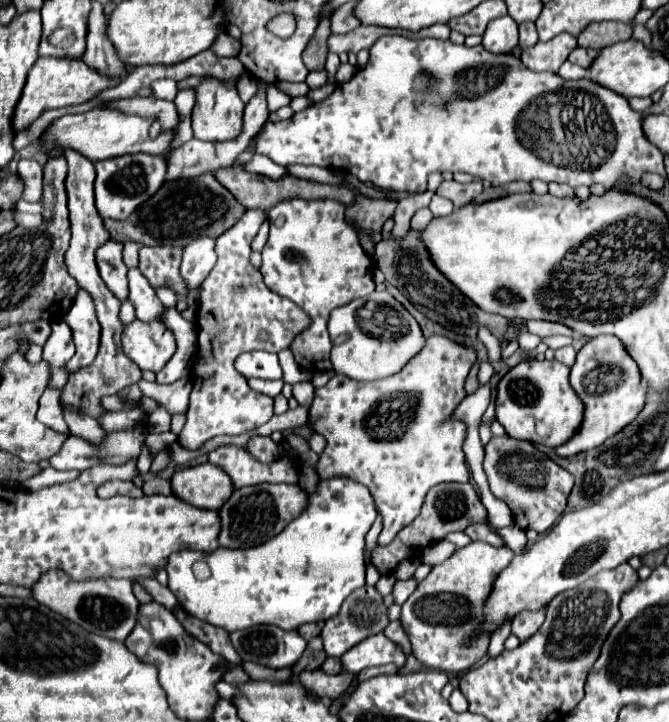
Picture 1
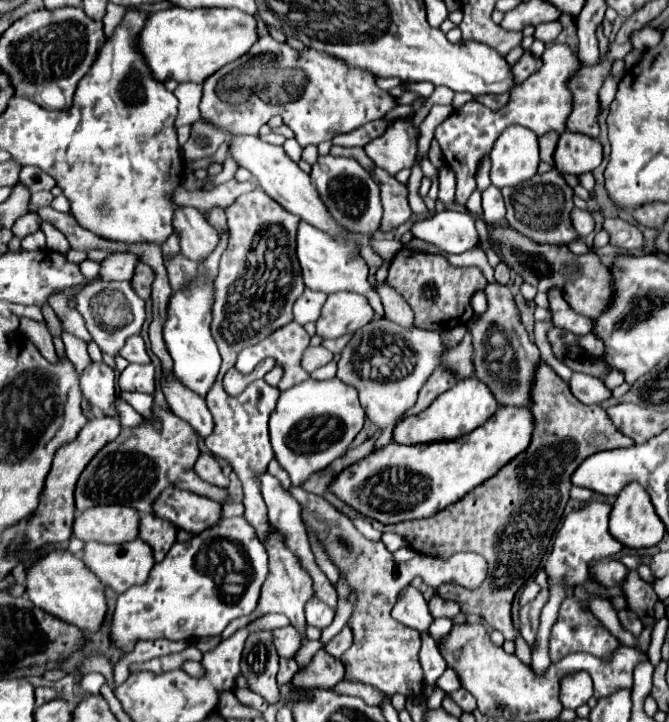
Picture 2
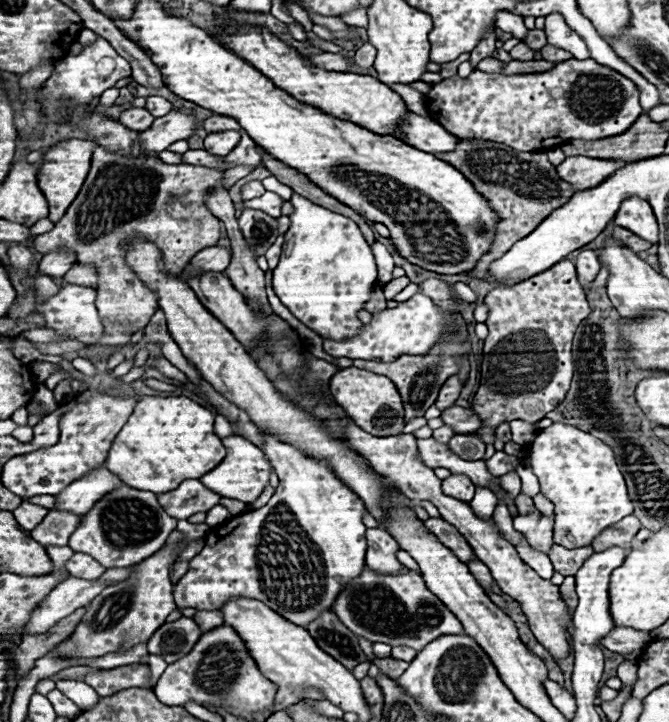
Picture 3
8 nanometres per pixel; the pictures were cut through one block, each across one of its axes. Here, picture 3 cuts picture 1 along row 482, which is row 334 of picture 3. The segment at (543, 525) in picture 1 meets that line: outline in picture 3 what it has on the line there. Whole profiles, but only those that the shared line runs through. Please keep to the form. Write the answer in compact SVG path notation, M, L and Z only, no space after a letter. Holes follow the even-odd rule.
M562 260L560 264L554 264L552 268L532 276L530 280L524 280L520 284L512 284L512 286L496 286L494 290L488 292L488 296L484 298L484 302L488 304L490 312L488 312L488 320L486 320L486 326L490 330L488 338L484 340L484 350L482 350L482 378L480 378L480 388L472 400L472 410L480 416L482 424L484 426L498 426L502 422L512 422L512 420L526 420L530 424L542 420L548 412L552 412L566 396L568 388L570 388L570 380L572 380L572 356L570 356L570 346L572 346L572 336L578 328L578 324L590 314L590 306L588 306L588 300L586 300L586 294L584 294L584 286L578 282L576 278L576 266L572 260Z

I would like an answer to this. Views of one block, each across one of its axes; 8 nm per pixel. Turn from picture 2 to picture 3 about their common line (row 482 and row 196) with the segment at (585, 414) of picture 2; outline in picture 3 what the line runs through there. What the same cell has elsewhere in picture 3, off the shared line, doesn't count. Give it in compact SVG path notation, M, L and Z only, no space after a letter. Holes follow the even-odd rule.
M460 140L456 150L446 154L434 154L434 156L458 168L474 184L474 188L482 192L482 196L488 200L488 204L492 204L492 210L500 218L496 222L492 252L488 252L488 256L482 256L476 262L476 268L472 268L472 272L466 272L468 276L474 276L480 280L490 278L488 264L492 264L492 260L498 260L504 252L508 252L508 248L512 248L516 240L522 240L524 236L528 236L546 216L550 216L556 208L564 206L574 194L574 188L558 176L556 166L550 164L546 152L530 152L530 160L520 162L520 152L516 150L488 148L486 140ZM530 178L532 178L532 188L530 188ZM538 182L540 182L540 188L534 188L538 186ZM542 188L558 190L558 194L550 194L550 190L546 192Z

